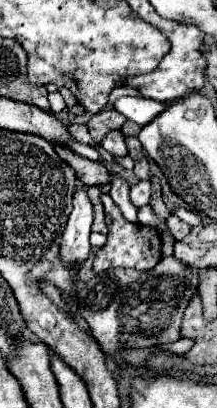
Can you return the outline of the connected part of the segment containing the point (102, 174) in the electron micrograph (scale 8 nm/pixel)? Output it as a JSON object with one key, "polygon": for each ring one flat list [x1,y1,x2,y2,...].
{"polygon":[[55,145,55,151,57,151,57,155,59,155,69,167,75,169,75,173,77,173,77,177,79,177,79,181,81,181,83,185,91,187,91,185,105,185,105,183,109,183,109,171,107,171,105,165,95,163,95,161,89,161,89,159,73,153,73,151,71,151,69,147,65,147,65,145]]}

